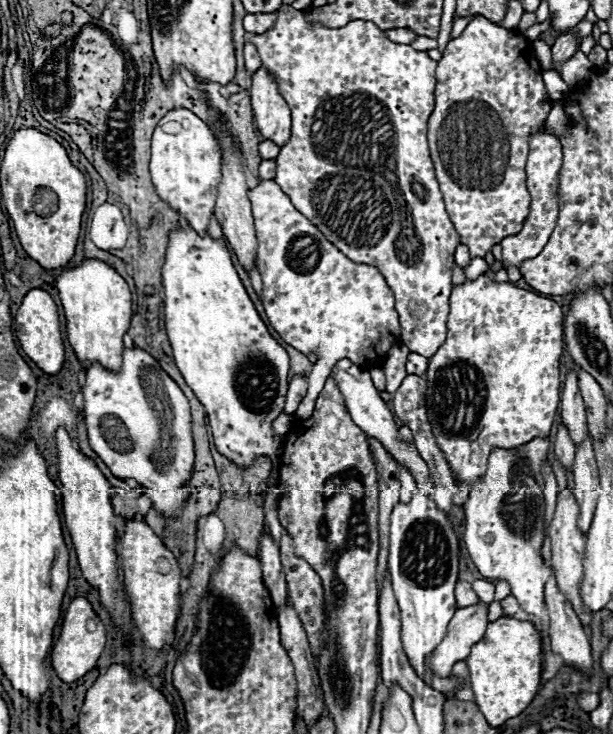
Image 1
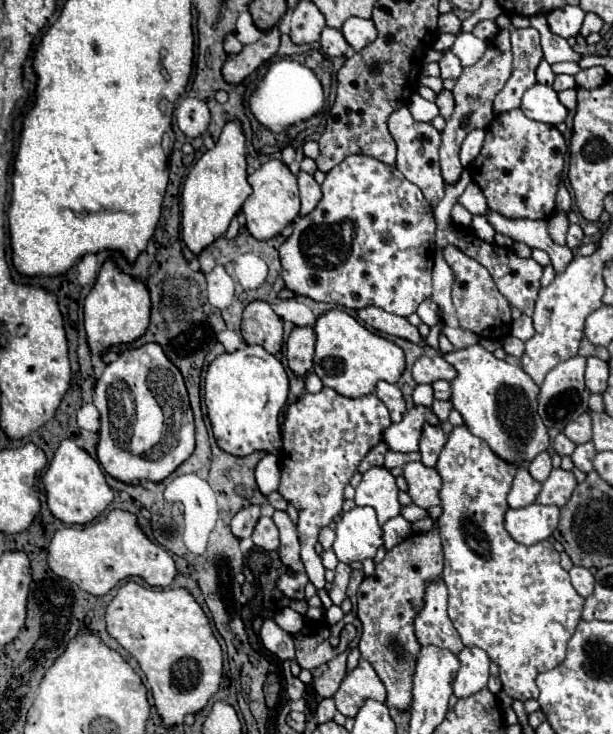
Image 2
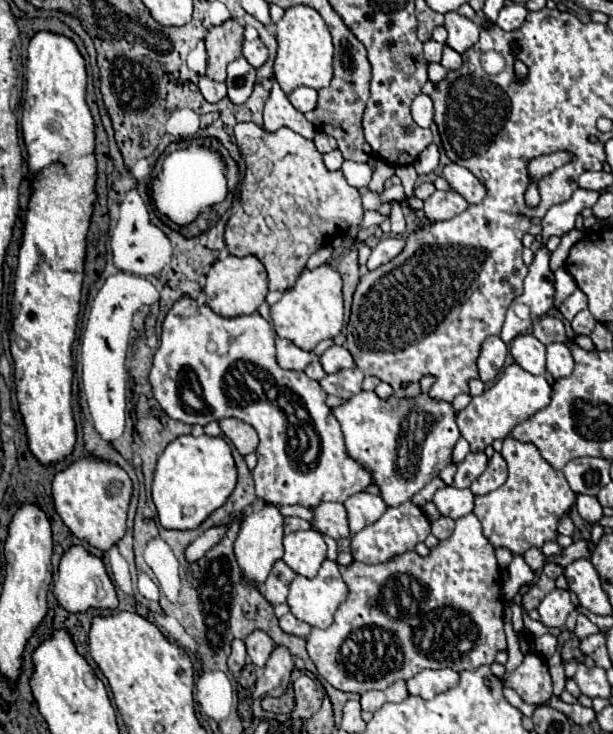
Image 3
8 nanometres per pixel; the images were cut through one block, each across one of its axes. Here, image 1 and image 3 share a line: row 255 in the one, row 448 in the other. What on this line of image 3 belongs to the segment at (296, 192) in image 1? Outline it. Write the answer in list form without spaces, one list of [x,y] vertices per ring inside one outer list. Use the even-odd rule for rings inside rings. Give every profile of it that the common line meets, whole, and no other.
[[[360,392],[344,404],[332,408],[344,432],[346,452],[358,460],[380,488],[380,496],[388,506],[400,506],[412,500],[444,466],[452,462],[452,450],[460,438],[456,426],[456,410],[450,402],[434,400],[428,394],[416,398],[378,398],[376,392]],[[408,412],[408,422],[402,422]]]

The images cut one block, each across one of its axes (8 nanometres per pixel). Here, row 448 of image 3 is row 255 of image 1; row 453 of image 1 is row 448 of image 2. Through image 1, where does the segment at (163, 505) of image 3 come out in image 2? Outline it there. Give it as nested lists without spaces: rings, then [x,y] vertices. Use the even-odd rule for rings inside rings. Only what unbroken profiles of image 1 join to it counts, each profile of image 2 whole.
[[[244,346],[230,354],[224,352],[208,366],[204,390],[212,434],[222,452],[232,456],[282,452],[278,416],[288,398],[288,376],[276,356],[268,354],[262,346]]]

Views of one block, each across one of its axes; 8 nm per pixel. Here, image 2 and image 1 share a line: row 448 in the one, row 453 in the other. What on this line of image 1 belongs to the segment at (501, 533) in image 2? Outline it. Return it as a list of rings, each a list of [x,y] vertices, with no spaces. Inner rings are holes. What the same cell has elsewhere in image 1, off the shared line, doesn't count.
[[[482,274],[476,280],[466,278],[462,284],[456,284],[452,288],[450,314],[448,314],[448,338],[438,348],[438,352],[430,358],[428,370],[426,370],[426,382],[428,382],[426,406],[430,412],[428,416],[430,416],[430,424],[432,424],[432,434],[440,446],[452,474],[456,474],[454,478],[460,484],[474,488],[476,484],[482,482],[492,448],[518,448],[522,444],[528,444],[534,438],[548,438],[552,422],[556,418],[558,400],[560,400],[560,354],[562,354],[562,346],[564,346],[564,342],[562,342],[562,310],[554,300],[542,298],[542,296],[528,292],[528,290],[522,290],[522,288],[516,288],[510,282],[496,282],[486,274]]]

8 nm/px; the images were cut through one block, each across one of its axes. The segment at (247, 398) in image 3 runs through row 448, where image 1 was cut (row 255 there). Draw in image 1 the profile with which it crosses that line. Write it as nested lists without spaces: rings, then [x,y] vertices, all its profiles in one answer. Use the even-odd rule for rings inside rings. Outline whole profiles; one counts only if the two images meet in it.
[[[262,180],[254,190],[248,192],[248,198],[252,202],[252,214],[258,234],[256,264],[262,274],[260,300],[266,308],[266,316],[284,342],[288,342],[302,354],[318,354],[319,363],[316,363],[308,376],[308,394],[296,410],[298,420],[310,418],[310,414],[314,412],[314,402],[329,377],[334,362],[338,362],[340,358],[350,358],[360,368],[372,370],[376,366],[384,366],[390,348],[402,342],[402,328],[398,312],[394,310],[394,294],[378,268],[352,262],[348,256],[344,256],[332,242],[324,238],[324,234],[310,220],[306,220],[292,206],[290,198],[272,180]]]

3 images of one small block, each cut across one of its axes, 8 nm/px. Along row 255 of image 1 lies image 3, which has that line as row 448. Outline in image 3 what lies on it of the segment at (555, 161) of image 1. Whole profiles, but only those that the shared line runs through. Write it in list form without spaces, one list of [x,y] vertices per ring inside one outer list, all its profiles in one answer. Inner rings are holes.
[[[512,436],[504,438],[504,446],[502,446],[502,456],[508,462],[508,480],[496,488],[494,492],[488,492],[484,496],[476,496],[476,508],[474,514],[478,516],[482,528],[484,528],[484,536],[488,538],[488,542],[498,548],[508,548],[510,552],[524,556],[526,550],[530,548],[542,548],[546,542],[554,542],[558,536],[558,522],[562,516],[570,516],[570,508],[576,504],[576,494],[570,492],[570,486],[566,484],[566,478],[560,470],[552,468],[542,454],[538,452],[538,448],[534,444],[526,444],[520,440],[514,440]]]

